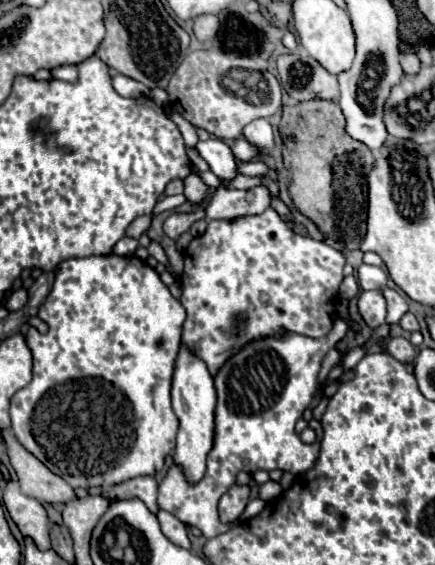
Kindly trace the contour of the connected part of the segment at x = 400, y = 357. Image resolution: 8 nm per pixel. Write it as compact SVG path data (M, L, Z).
M390 338L388 354L392 354L398 362L412 362L412 358L416 356L416 348L406 338Z

